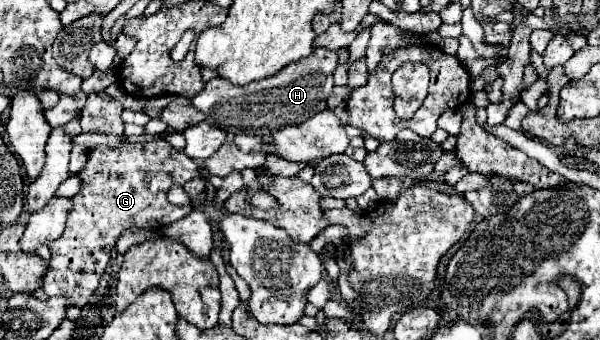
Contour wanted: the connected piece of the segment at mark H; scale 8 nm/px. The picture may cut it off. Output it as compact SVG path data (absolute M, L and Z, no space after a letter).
M316 48L302 62L294 62L280 70L276 76L262 82L252 82L246 86L232 86L224 78L212 78L206 82L204 90L188 98L196 110L200 110L212 126L218 126L224 132L232 134L258 134L264 136L264 130L280 130L284 126L296 126L306 118L326 110L326 100L334 88L332 74L338 66L340 50Z

